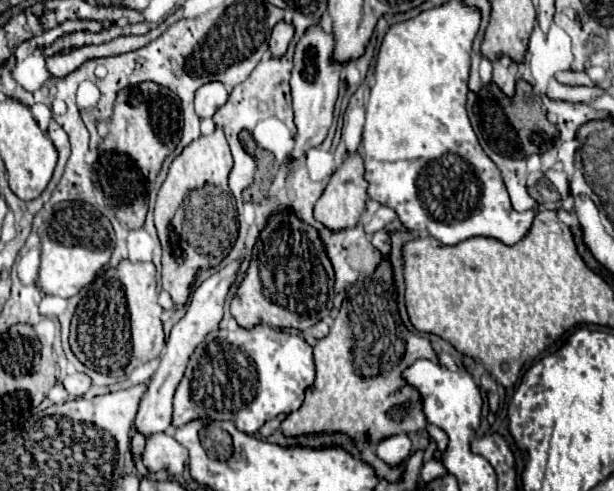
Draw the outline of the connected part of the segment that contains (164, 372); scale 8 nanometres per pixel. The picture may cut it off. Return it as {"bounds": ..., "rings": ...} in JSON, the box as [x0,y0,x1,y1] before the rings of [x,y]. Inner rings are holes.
{"bounds":[134,257,244,437],"rings":[[[244,257],[232,261],[230,265],[226,265],[224,269],[220,269],[218,273],[214,273],[212,277],[208,277],[200,287],[194,289],[192,297],[190,297],[190,305],[188,305],[188,311],[186,315],[172,327],[170,331],[170,337],[166,341],[166,351],[162,353],[160,357],[160,365],[158,365],[158,371],[154,373],[154,377],[150,379],[150,385],[148,385],[148,391],[146,395],[142,397],[140,401],[140,409],[138,409],[138,415],[134,419],[134,429],[146,437],[154,435],[154,433],[162,433],[162,431],[168,431],[170,429],[170,421],[172,421],[172,397],[174,397],[174,391],[176,391],[176,385],[180,383],[180,377],[184,375],[184,369],[186,369],[186,363],[190,359],[190,355],[194,353],[194,349],[204,341],[204,337],[218,329],[218,323],[222,319],[222,309],[224,309],[224,299],[228,295],[228,289],[230,285],[234,283],[236,279],[236,273],[238,273],[238,267],[240,263],[244,261]]]}

